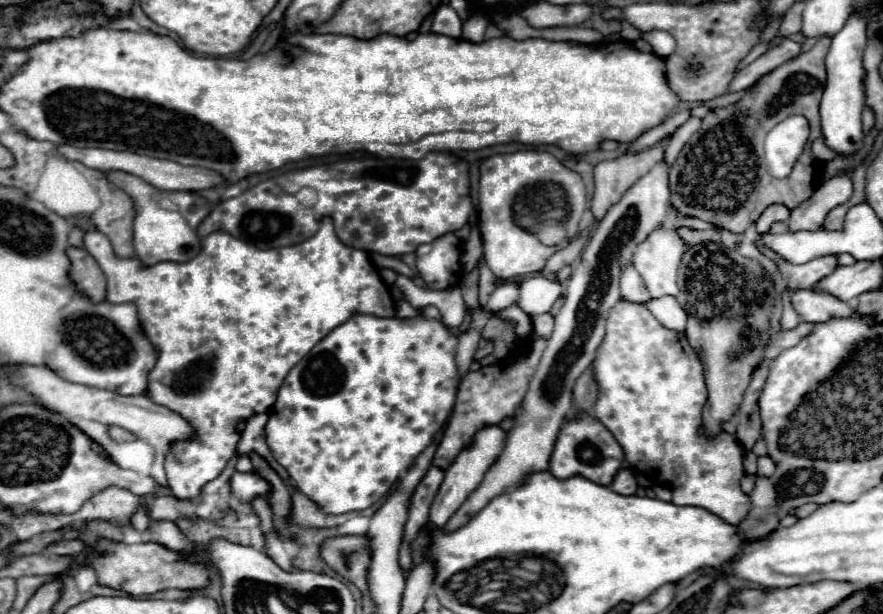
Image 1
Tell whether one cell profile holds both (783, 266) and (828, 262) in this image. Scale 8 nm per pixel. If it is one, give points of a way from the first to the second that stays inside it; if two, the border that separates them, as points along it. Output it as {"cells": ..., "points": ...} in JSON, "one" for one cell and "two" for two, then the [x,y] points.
{"cells":"one","points":[[790,271]]}

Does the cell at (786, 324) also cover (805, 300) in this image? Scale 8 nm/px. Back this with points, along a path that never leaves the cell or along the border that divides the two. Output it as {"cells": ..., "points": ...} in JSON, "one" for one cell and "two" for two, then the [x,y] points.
{"cells":"two","points":[[791,290],[790,300],[793,304],[793,307],[795,308],[795,311],[797,311],[797,313],[799,314],[800,322]]}

